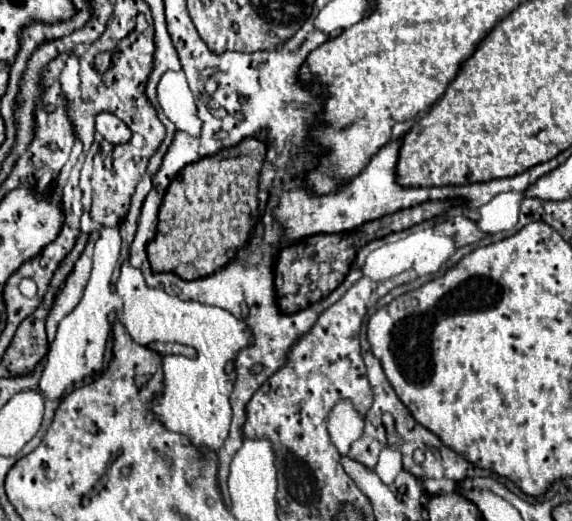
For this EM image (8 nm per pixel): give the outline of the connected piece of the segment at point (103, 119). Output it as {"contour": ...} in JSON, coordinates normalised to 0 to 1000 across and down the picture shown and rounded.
{"contour":[[[192,215],[168,219],[168,253],[196,276],[217,276],[227,269],[224,242]]]}

